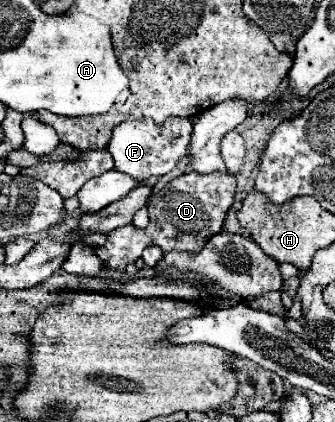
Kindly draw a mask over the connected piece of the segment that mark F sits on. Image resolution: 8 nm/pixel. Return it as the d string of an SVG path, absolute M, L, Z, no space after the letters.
M126 120L120 126L124 126L124 132L120 132L120 134L116 132L116 136L108 144L108 152L114 158L116 170L120 170L136 180L146 180L150 176L168 174L178 164L178 160L184 158L184 156L172 156L158 146L158 126L152 124L152 120Z

